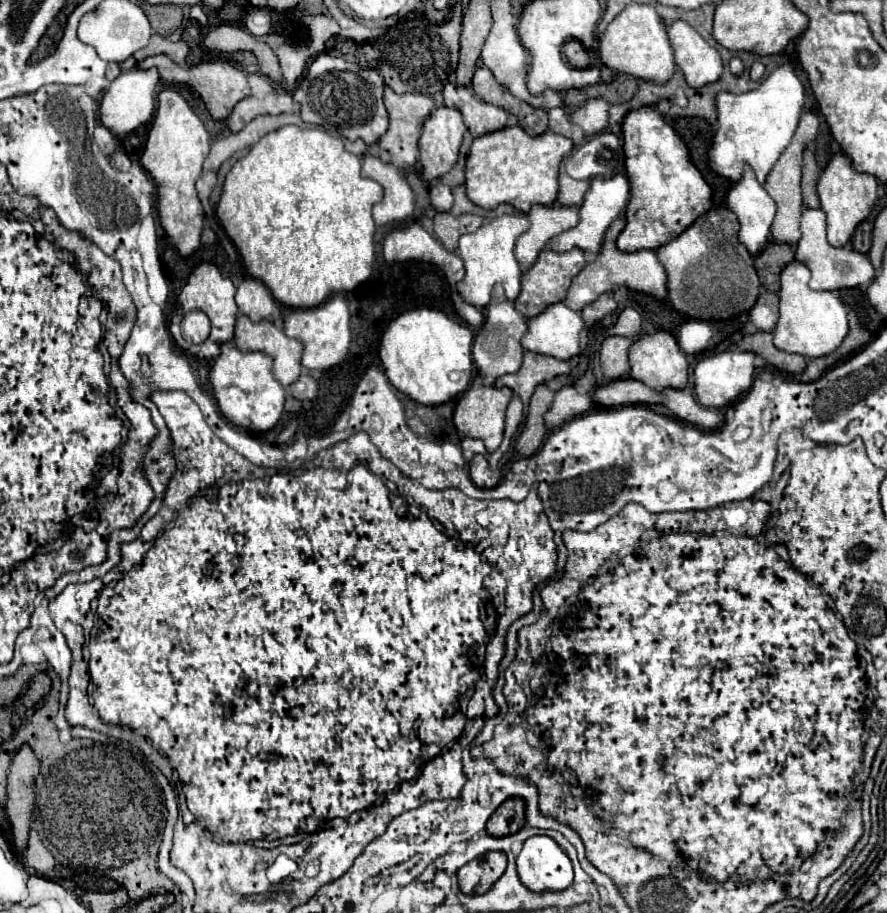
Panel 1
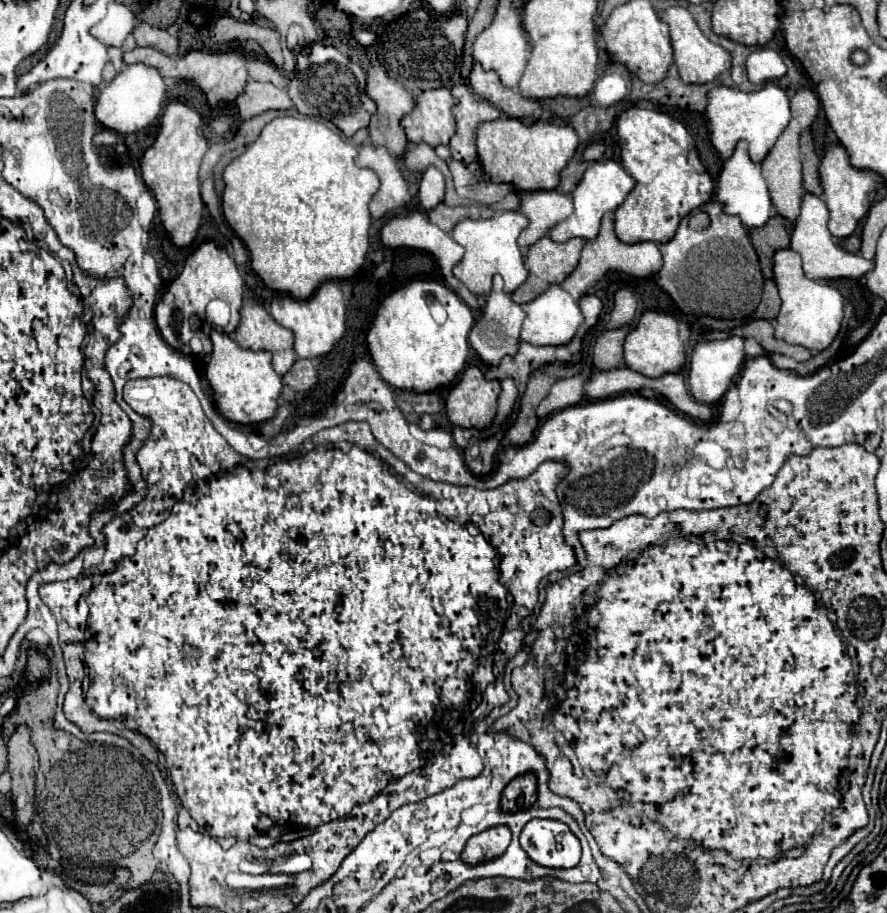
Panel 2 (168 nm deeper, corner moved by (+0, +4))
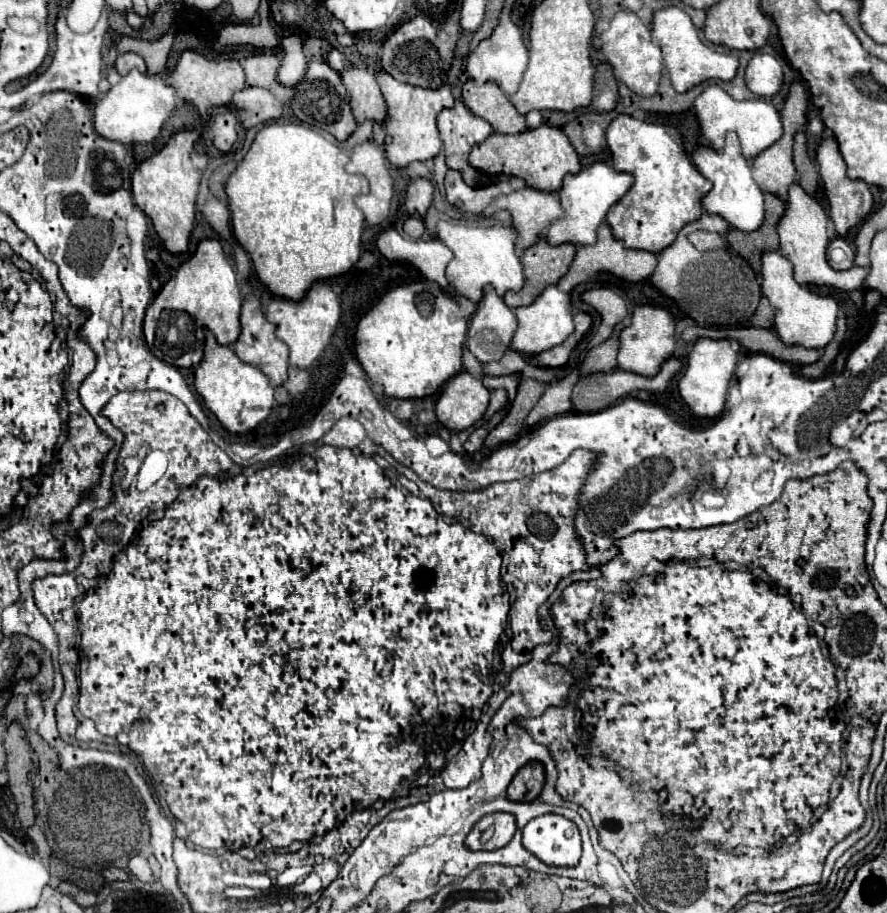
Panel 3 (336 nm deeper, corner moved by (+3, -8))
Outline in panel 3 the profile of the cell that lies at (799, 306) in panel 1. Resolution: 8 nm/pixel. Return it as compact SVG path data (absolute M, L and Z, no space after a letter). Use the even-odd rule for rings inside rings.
M765 251L761 267L761 291L769 299L775 311L775 331L785 345L803 345L807 349L823 349L835 333L837 319L837 303L830 296L822 296L805 287L801 287L793 279L791 263L779 251Z

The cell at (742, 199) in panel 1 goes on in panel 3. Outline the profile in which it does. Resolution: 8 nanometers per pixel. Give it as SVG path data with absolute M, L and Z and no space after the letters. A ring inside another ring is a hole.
M733 131L727 135L725 149L715 151L713 147L697 147L691 153L693 165L713 183L713 189L703 197L703 209L713 215L721 215L731 227L739 231L757 231L763 223L763 191L757 187L747 159L741 155L741 145Z

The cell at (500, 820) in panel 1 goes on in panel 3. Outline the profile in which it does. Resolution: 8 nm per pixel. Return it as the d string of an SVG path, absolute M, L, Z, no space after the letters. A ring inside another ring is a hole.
M531 761L517 771L517 775L513 777L513 781L507 789L507 795L513 801L533 801L535 797L539 797L543 783L545 783L543 763Z

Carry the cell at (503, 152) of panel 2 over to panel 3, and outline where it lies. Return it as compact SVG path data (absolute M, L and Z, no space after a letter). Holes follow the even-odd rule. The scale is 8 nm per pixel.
M547 123L539 125L537 129L525 129L517 135L491 133L483 143L473 147L469 155L469 163L475 169L489 175L503 173L503 175L521 177L527 181L529 187L541 191L557 191L567 173L577 173L581 169L579 157L571 147L567 135L557 127L549 127Z

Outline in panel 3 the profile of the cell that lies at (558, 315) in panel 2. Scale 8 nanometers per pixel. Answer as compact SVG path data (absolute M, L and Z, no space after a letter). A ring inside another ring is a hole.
M555 285L545 287L545 291L531 305L517 307L515 315L517 315L519 327L511 339L511 349L519 351L519 353L527 353L527 355L541 353L541 351L547 351L555 345L561 345L575 329L569 295L565 291L559 291Z

